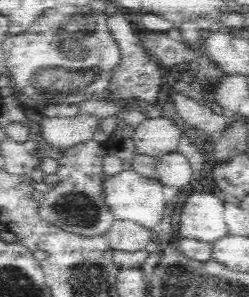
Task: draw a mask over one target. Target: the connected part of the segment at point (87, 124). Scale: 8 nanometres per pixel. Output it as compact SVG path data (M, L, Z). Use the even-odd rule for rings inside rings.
M78 112L74 117L52 119L39 116L36 119L41 126L40 138L46 139L49 143L48 148L60 151L92 140L92 136L102 123L100 114L84 112Z

